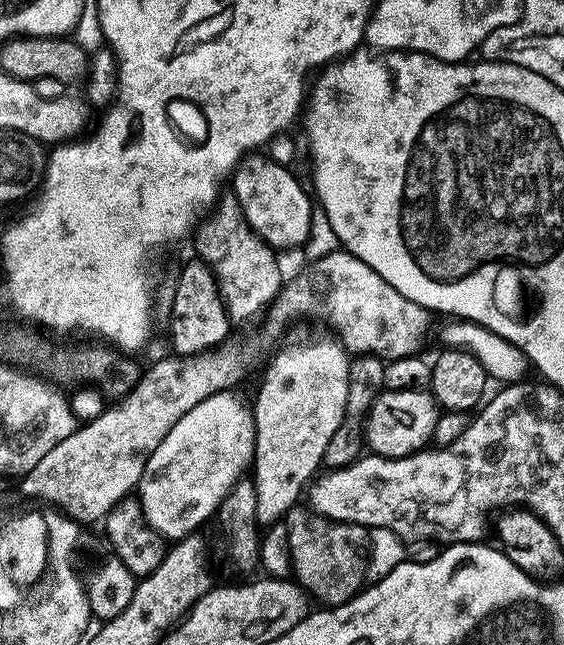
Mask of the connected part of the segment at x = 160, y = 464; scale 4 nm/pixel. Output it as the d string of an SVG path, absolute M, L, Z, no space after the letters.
M229 390L227 392L219 392L218 394L211 395L210 398L204 399L194 406L193 410L188 411L175 423L171 428L166 438L159 444L154 454L148 456L147 464L143 470L143 476L136 487L136 494L140 502L140 508L143 510L144 520L151 526L153 530L158 532L165 539L172 542L181 541L182 539L194 534L194 530L202 525L211 515L212 517L219 511L221 502L228 496L228 492L232 489L233 485L237 483L243 472L253 463L255 459L256 450L256 425L255 415L252 413L251 405L240 396L238 392Z

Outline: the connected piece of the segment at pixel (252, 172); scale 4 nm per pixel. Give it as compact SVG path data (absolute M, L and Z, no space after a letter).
M249 154L236 165L230 180L231 191L240 203L249 226L274 250L296 248L306 243L312 232L314 200L309 193L309 197L304 193L303 186L296 181L292 170L269 159L267 155Z

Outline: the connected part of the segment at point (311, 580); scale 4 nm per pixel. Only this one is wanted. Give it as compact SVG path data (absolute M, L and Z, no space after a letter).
M308 506L289 509L282 522L288 531L288 550L292 553L294 579L305 592L317 601L320 599L321 605L335 606L353 600L362 591L367 581L369 560L365 528L360 524L328 520Z

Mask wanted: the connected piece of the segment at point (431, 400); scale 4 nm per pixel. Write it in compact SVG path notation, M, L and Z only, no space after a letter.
M381 391L366 417L367 447L375 455L384 456L387 460L396 460L399 456L412 456L429 447L441 415L441 409L431 391Z

